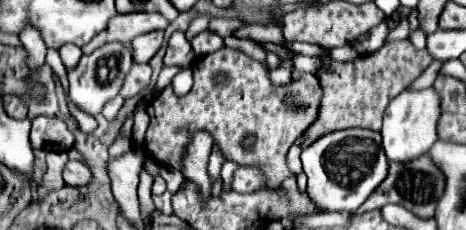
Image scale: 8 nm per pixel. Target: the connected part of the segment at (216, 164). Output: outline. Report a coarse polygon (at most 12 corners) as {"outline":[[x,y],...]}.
{"outline":[[213,147],[209,161],[209,177],[211,181],[221,179],[223,157],[219,149]]}

